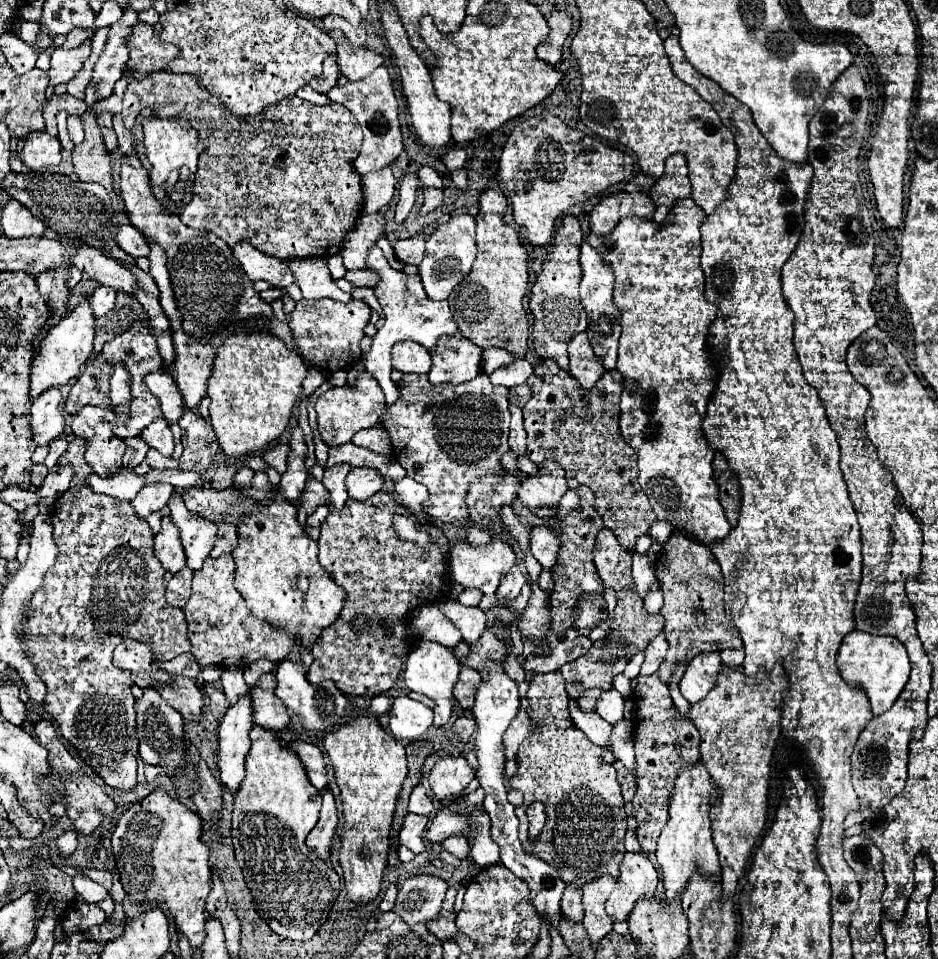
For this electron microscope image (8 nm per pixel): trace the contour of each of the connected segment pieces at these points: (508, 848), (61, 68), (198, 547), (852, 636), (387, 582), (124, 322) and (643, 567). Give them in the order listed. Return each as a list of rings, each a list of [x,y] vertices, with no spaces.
[[[486,660],[486,678],[482,678],[478,690],[476,690],[476,704],[472,708],[472,714],[478,722],[478,734],[474,740],[474,750],[478,758],[476,778],[480,780],[480,786],[486,792],[484,808],[492,820],[492,840],[500,846],[500,862],[514,872],[520,880],[524,880],[530,888],[530,904],[536,908],[542,922],[548,924],[550,930],[560,930],[560,898],[564,894],[564,884],[558,872],[554,872],[554,866],[538,860],[536,856],[530,856],[522,850],[518,840],[518,816],[514,814],[514,804],[506,798],[506,786],[504,786],[504,742],[502,736],[510,722],[516,718],[520,710],[520,696],[516,682],[504,672],[500,664],[494,660]]]
[[[91,39],[85,40],[80,48],[74,50],[64,50],[64,48],[54,48],[52,54],[52,68],[48,70],[50,76],[50,86],[56,86],[60,82],[68,82],[76,76],[76,72],[80,72],[80,64],[84,60],[80,60],[80,56],[90,56]]]
[[[180,494],[170,498],[168,506],[172,510],[170,518],[180,530],[180,538],[182,538],[182,544],[184,544],[184,550],[186,550],[188,566],[192,570],[202,568],[204,560],[210,556],[210,552],[214,548],[218,526],[210,524],[208,520],[202,520],[202,518],[190,514],[186,510]]]
[[[852,630],[842,640],[836,662],[848,684],[858,684],[866,690],[874,714],[882,714],[886,708],[890,708],[890,704],[894,704],[910,676],[910,660],[906,648],[894,636],[874,636],[862,630]]]
[[[310,478],[298,504],[306,508],[308,516],[318,505],[329,507],[330,514],[320,528],[318,560],[332,580],[346,590],[340,618],[330,624],[312,646],[314,662],[308,670],[308,680],[312,684],[334,680],[340,692],[348,696],[374,698],[384,694],[396,682],[404,654],[414,642],[404,632],[408,612],[426,602],[446,600],[450,594],[450,570],[440,552],[448,548],[448,538],[440,528],[432,526],[428,532],[436,540],[436,546],[427,553],[416,544],[398,540],[390,520],[394,512],[402,512],[402,508],[398,508],[394,496],[384,490],[364,502],[348,500],[344,510],[334,510],[324,484]]]
[[[118,292],[114,312],[110,316],[96,318],[96,338],[94,338],[92,358],[102,350],[102,346],[108,340],[116,338],[118,334],[126,332],[128,328],[132,328],[134,324],[140,324],[144,320],[146,320],[146,310],[142,308],[142,304],[138,304],[136,296]]]
[[[632,550],[634,554],[634,564],[632,564],[632,578],[634,578],[634,584],[636,584],[636,592],[646,598],[650,588],[654,586],[656,582],[656,576],[654,576],[654,564],[650,562],[648,556],[642,556],[638,554],[636,550]]]

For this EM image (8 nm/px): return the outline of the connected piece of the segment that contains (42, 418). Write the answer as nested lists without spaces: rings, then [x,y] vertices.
[[[48,388],[32,402],[30,426],[36,444],[48,444],[52,438],[58,438],[64,432],[66,422],[62,414],[60,388]]]

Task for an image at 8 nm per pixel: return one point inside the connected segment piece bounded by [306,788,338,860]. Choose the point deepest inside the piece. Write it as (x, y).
(319, 842)

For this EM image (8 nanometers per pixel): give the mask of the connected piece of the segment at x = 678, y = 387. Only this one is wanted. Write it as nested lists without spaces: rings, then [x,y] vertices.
[[[686,198],[686,200],[678,200],[672,209],[672,212],[668,215],[668,220],[664,220],[662,224],[658,222],[652,222],[652,220],[642,220],[642,218],[626,218],[626,220],[620,220],[618,228],[614,228],[614,232],[606,238],[598,238],[594,234],[590,234],[586,240],[598,250],[602,252],[602,258],[606,262],[612,264],[614,268],[614,276],[616,276],[616,284],[614,284],[614,304],[620,308],[622,312],[622,336],[620,336],[620,346],[618,346],[618,366],[616,370],[622,374],[624,382],[622,382],[622,400],[620,400],[620,430],[622,430],[622,436],[624,440],[632,446],[632,448],[638,448],[638,482],[642,484],[642,490],[644,494],[648,496],[658,520],[666,520],[672,524],[672,532],[678,532],[678,534],[690,534],[694,536],[696,542],[704,544],[704,546],[714,546],[716,542],[724,540],[732,526],[728,524],[726,520],[726,514],[724,514],[724,508],[718,500],[718,484],[714,480],[714,470],[712,470],[712,460],[714,460],[714,450],[710,448],[704,432],[702,432],[702,418],[706,416],[706,406],[710,402],[710,396],[716,388],[716,380],[718,380],[718,364],[716,364],[716,354],[710,350],[708,346],[708,330],[712,326],[712,322],[716,320],[716,314],[718,314],[718,306],[716,304],[710,304],[706,298],[704,298],[704,272],[700,268],[700,254],[702,254],[702,246],[700,246],[700,224],[706,220],[706,214],[704,210],[692,200],[692,198]]]

